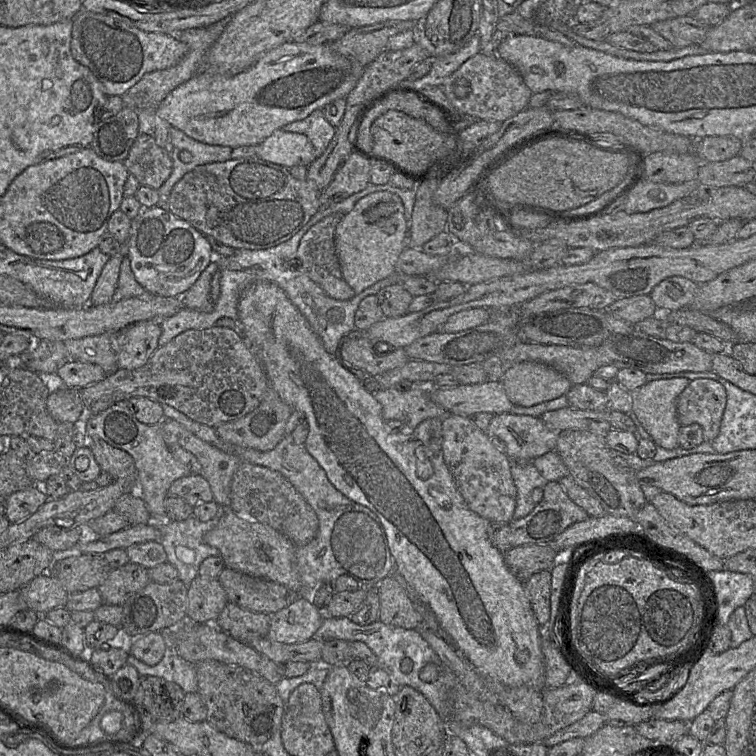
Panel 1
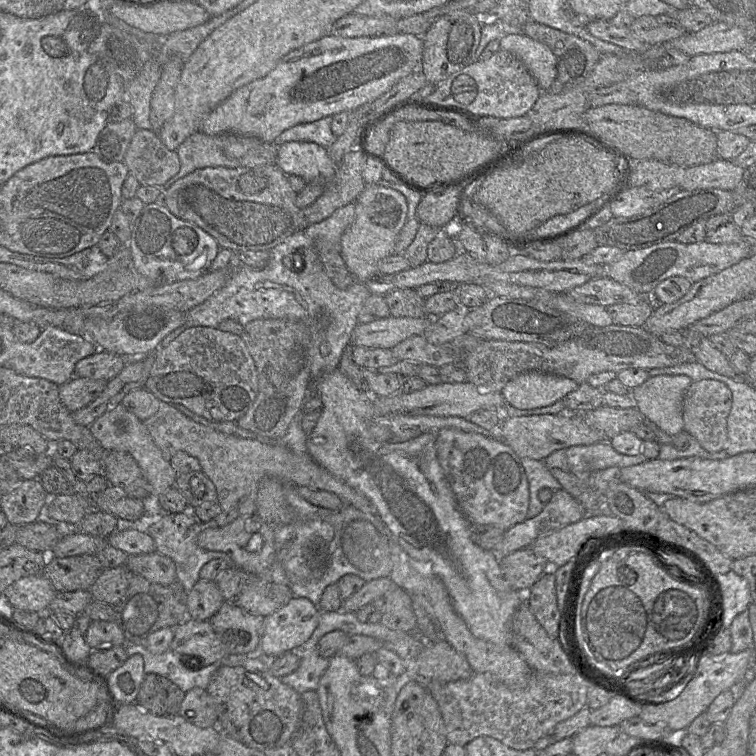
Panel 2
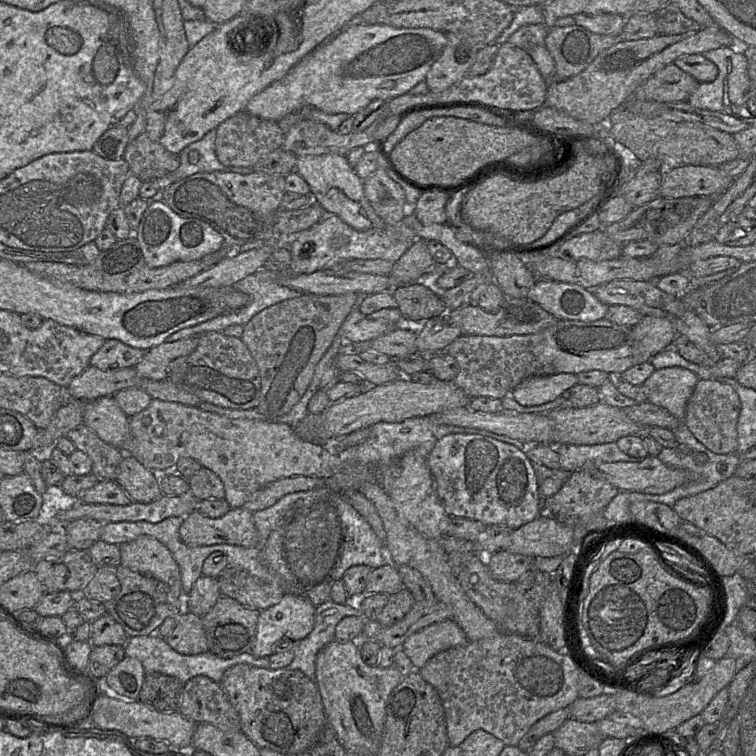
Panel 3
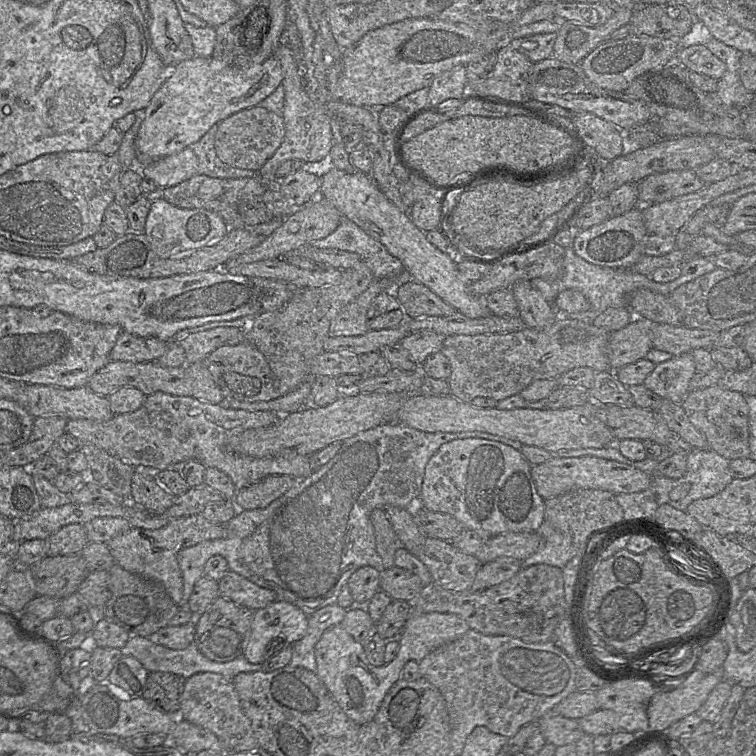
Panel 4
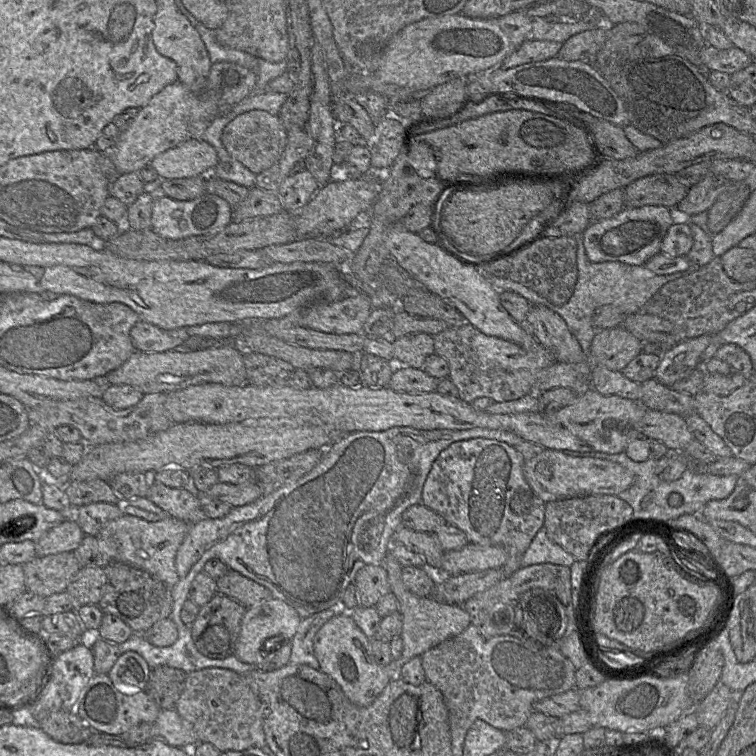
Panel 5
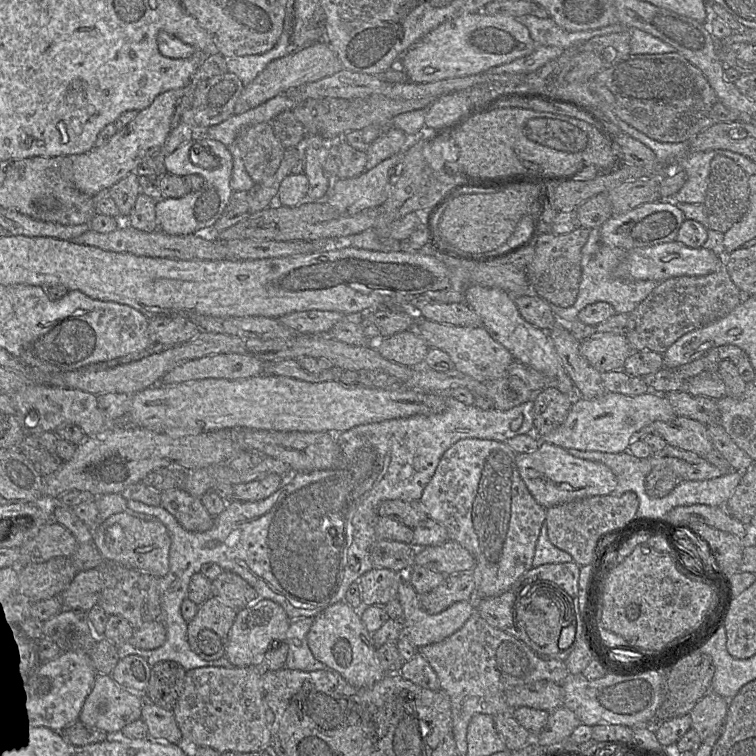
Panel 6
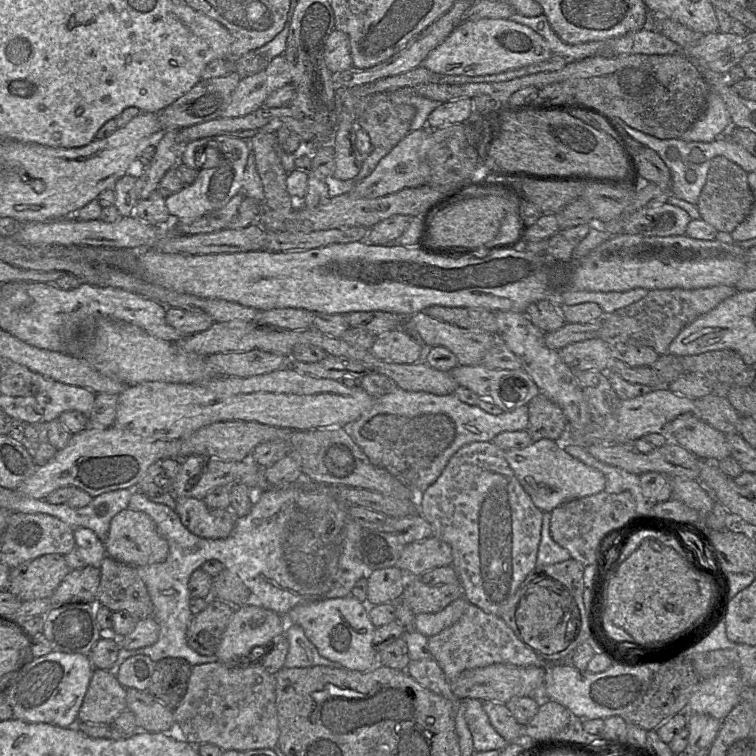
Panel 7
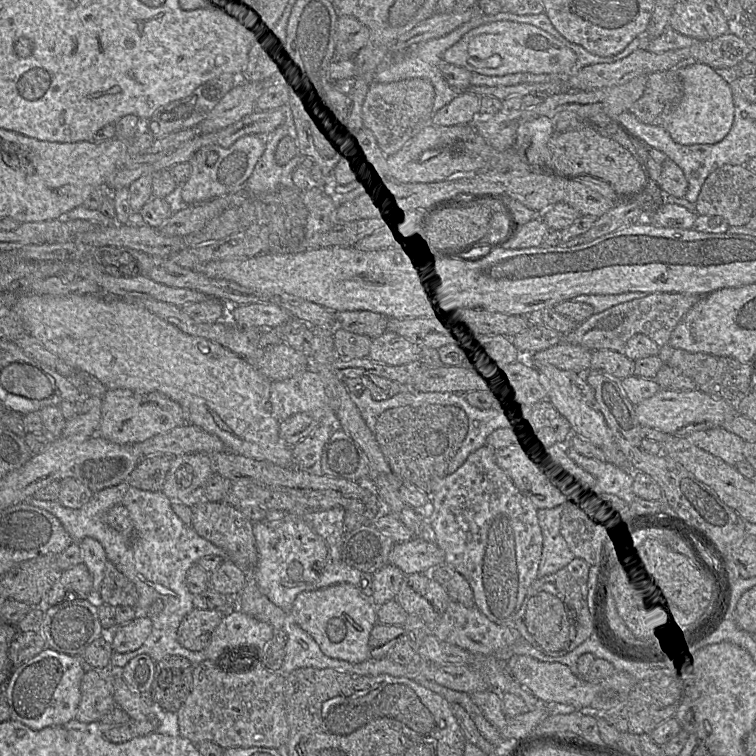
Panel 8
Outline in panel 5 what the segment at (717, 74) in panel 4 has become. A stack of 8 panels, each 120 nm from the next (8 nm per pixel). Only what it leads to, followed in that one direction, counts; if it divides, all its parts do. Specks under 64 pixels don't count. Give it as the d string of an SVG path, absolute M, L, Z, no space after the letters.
M706 45L701 51L704 69L709 72L724 72L732 75L750 65L754 60L747 53L737 47L726 50Z

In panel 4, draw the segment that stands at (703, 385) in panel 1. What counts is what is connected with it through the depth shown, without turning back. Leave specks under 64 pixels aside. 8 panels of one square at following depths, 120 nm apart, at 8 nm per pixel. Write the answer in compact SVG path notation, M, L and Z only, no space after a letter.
M717 384L690 390L681 405L692 424L706 437L709 449L729 460L749 458L749 407L743 394Z

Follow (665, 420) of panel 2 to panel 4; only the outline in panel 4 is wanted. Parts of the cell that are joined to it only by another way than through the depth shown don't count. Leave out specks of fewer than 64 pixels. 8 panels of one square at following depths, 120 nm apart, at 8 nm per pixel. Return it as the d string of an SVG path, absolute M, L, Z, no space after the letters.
M684 353L656 364L643 384L664 399L682 403L690 391L690 380L695 373L691 354Z

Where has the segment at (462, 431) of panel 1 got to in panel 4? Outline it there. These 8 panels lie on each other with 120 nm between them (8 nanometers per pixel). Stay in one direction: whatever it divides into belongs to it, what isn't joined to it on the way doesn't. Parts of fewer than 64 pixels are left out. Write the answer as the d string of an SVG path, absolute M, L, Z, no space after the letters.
M480 438L446 442L426 465L418 506L450 514L459 520L465 529L484 530L491 536L508 532L536 532L545 522L545 500L537 491L531 468L532 465L520 450L501 442Z

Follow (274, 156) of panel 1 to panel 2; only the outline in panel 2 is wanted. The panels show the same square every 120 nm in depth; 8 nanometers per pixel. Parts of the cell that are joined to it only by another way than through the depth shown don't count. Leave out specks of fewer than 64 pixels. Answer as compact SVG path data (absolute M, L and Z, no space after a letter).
M301 141L280 144L276 165L287 175L298 175L307 183L320 182L325 186L333 180L338 167L328 149Z

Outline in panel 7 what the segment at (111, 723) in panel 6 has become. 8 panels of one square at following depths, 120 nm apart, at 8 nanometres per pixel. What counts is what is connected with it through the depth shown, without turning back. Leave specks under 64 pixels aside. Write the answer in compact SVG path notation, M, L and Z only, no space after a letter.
M94 669L78 720L111 724L125 710L128 710L126 688L108 670Z

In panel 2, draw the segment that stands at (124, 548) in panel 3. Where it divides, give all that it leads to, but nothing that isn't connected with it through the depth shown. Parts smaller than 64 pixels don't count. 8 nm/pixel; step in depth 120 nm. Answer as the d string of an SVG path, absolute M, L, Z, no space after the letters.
M157 551L129 556L126 567L133 574L138 574L153 583L169 585L177 581L175 563Z

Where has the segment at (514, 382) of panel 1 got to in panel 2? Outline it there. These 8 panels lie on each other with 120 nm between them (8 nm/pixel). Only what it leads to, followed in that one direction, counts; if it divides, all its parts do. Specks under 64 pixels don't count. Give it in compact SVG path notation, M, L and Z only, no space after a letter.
M527 371L511 379L501 393L505 403L527 410L550 406L577 387L574 380L563 376Z

